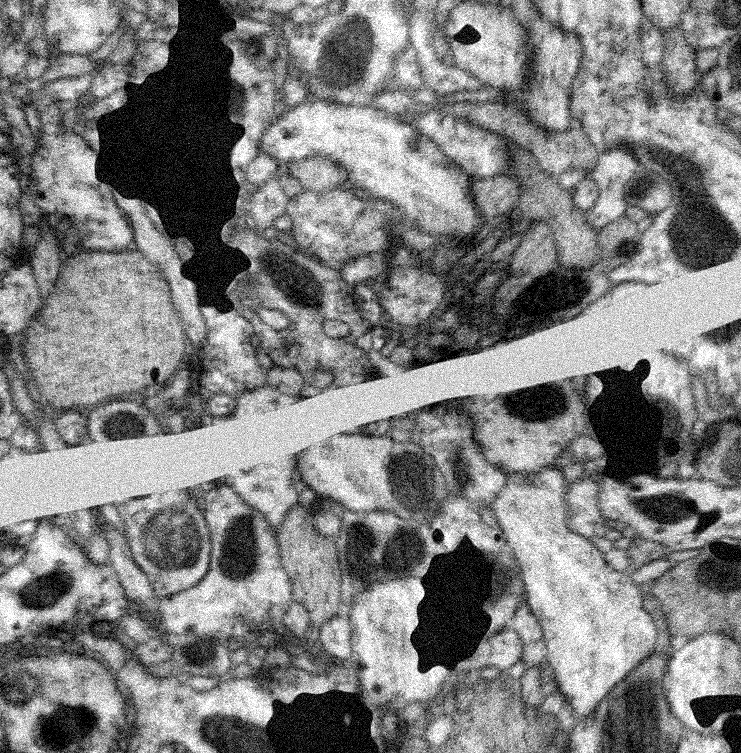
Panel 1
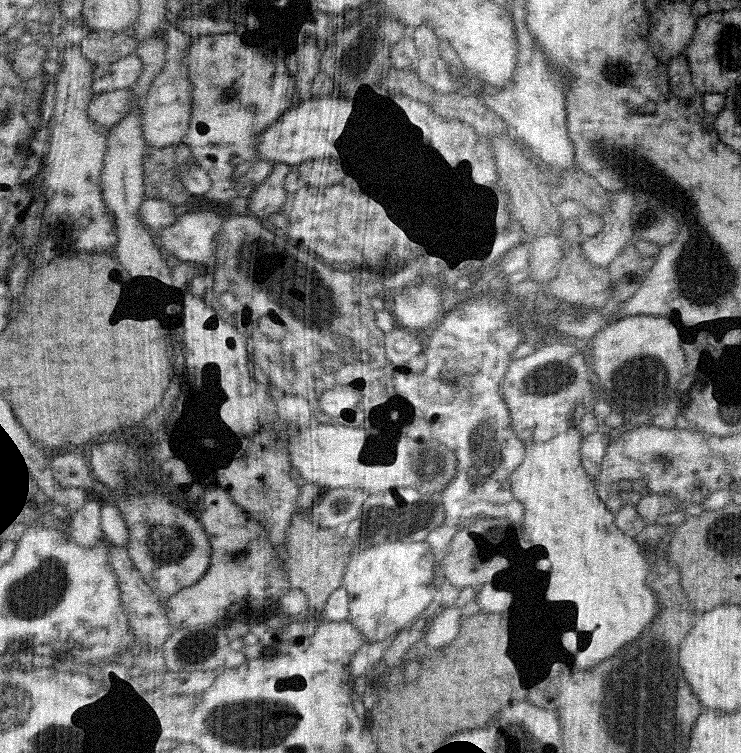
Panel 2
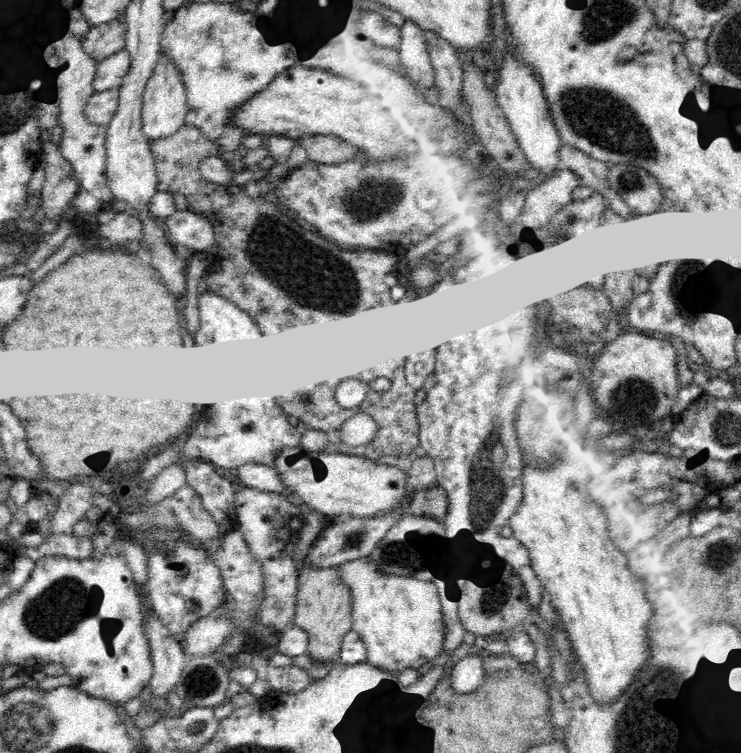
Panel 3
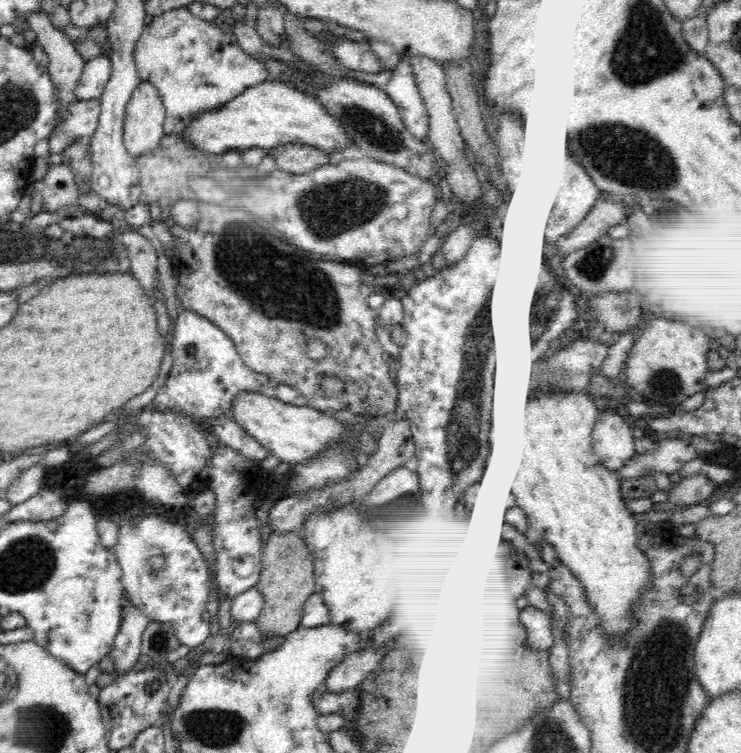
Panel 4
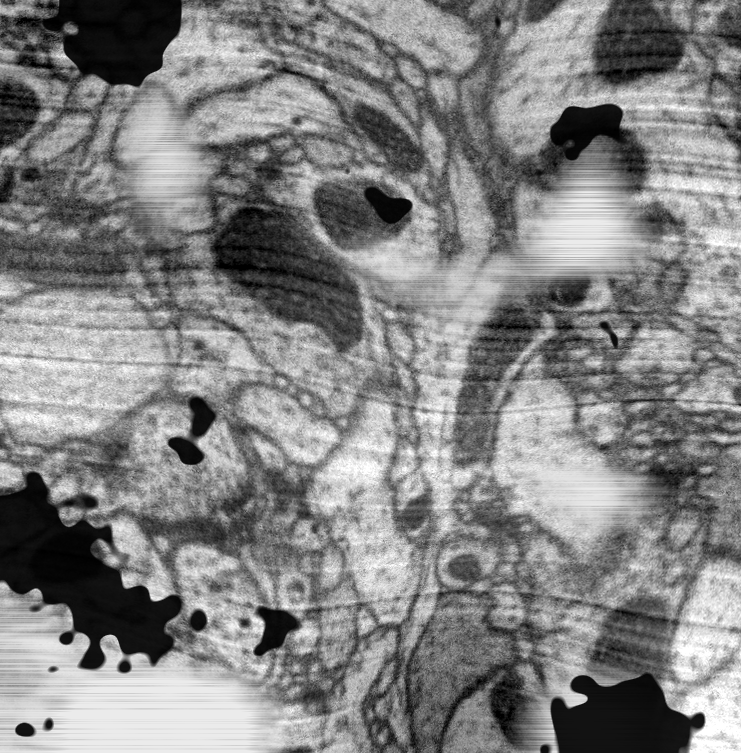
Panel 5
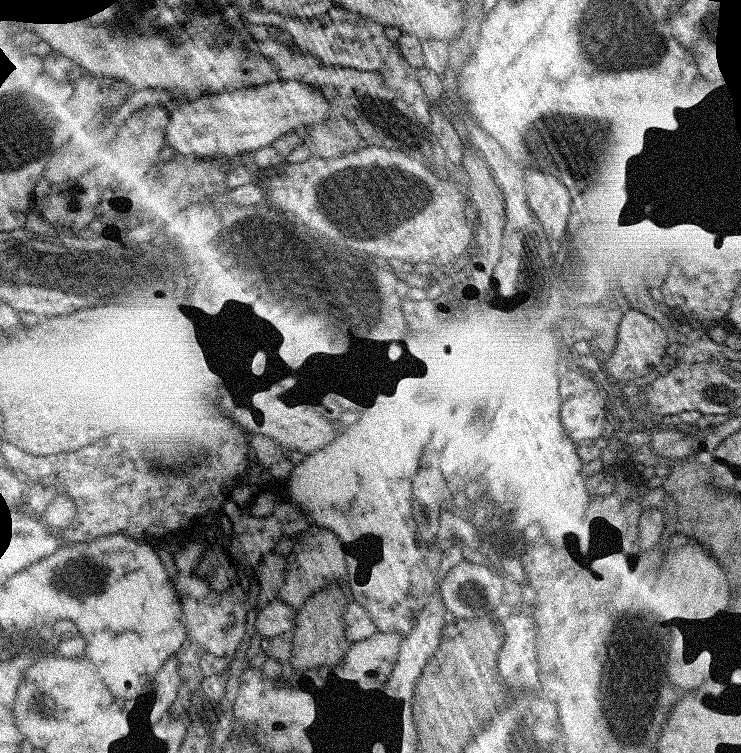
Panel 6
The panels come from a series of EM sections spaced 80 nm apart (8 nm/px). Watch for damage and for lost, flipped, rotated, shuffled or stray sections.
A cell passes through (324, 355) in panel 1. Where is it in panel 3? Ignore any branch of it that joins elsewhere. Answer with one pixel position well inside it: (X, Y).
(296, 286)

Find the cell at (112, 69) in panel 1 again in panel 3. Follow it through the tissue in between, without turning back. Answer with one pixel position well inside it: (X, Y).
(110, 73)

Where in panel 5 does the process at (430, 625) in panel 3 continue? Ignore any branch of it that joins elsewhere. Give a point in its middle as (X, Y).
(388, 572)

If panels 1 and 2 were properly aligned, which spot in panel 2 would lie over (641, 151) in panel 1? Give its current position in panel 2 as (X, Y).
(644, 184)

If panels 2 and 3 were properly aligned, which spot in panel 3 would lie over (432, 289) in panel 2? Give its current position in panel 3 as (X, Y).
(439, 257)

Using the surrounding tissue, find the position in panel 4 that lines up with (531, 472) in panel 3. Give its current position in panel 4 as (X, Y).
(534, 438)

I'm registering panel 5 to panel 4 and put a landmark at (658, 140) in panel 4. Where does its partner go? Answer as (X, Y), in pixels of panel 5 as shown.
(640, 142)

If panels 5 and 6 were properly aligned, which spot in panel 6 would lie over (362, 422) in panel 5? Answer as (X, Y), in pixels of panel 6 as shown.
(381, 416)

